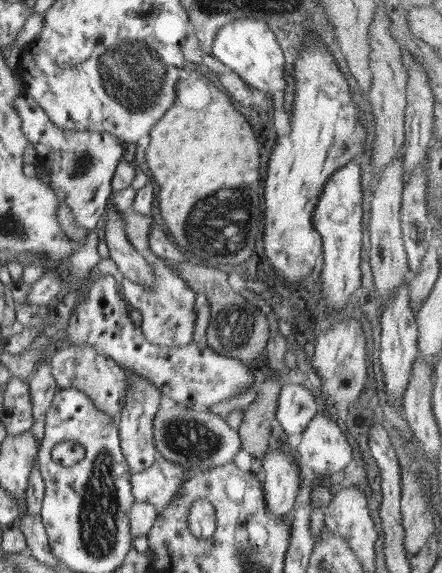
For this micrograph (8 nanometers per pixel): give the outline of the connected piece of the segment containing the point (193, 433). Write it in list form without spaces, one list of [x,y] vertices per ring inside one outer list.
[[[164,399],[155,413],[152,425],[157,456],[181,465],[190,475],[231,463],[242,448],[238,431],[229,427],[221,415],[206,409],[186,407],[171,400]]]

